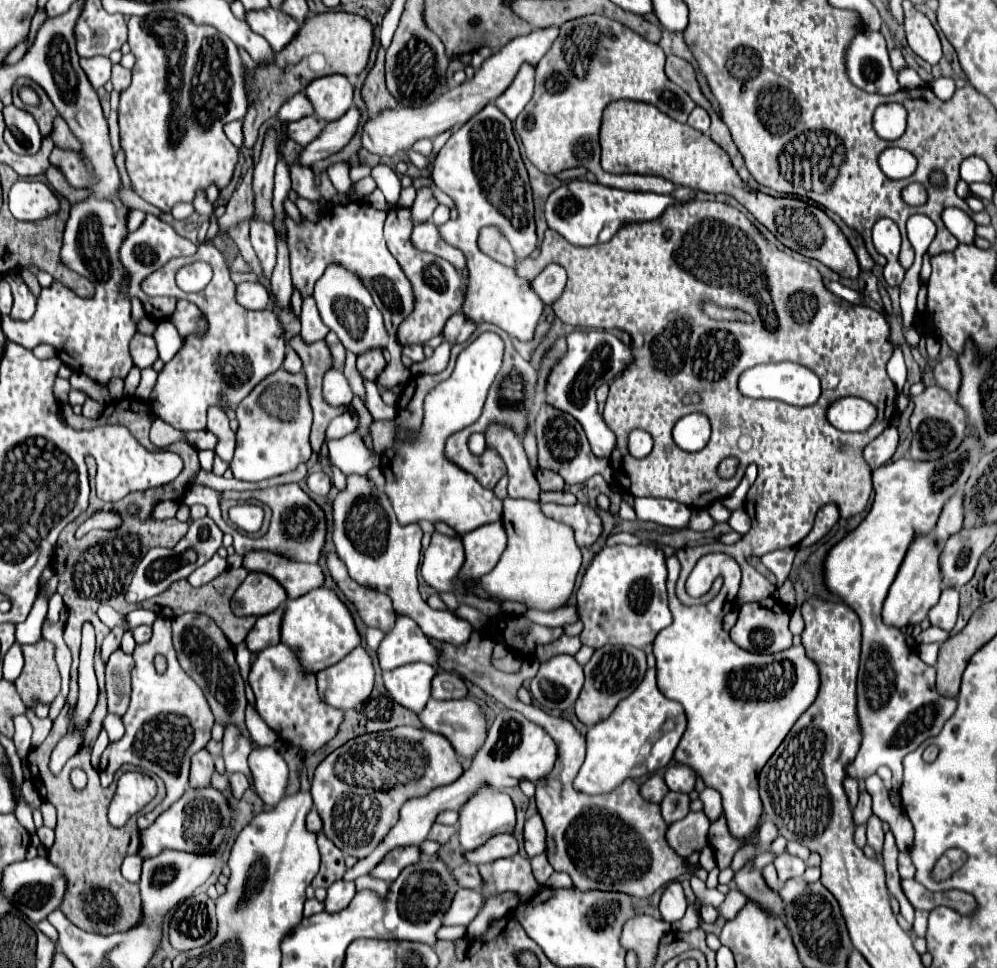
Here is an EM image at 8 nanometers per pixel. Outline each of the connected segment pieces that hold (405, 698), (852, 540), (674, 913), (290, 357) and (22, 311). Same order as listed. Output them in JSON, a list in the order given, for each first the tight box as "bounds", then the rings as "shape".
[{"bounds":[382,662,436,712],"shape":[[[416,662],[384,672],[382,678],[394,702],[412,712],[420,712],[424,708],[424,702],[428,702],[430,698],[432,674],[436,674],[436,668],[424,662]]]},{"bounds":[824,432,980,790],"shape":[[[972,432],[966,434],[960,450],[938,458],[936,462],[916,462],[910,458],[900,458],[896,462],[884,464],[872,472],[874,484],[874,502],[866,518],[858,524],[858,528],[850,530],[824,558],[824,584],[826,588],[840,596],[844,604],[848,604],[862,622],[862,656],[860,656],[860,674],[858,674],[858,716],[862,726],[862,746],[856,760],[848,766],[848,776],[852,778],[868,778],[880,766],[888,766],[892,770],[892,788],[898,790],[902,784],[902,758],[916,750],[924,740],[940,734],[944,722],[954,714],[956,700],[954,698],[940,698],[936,692],[936,670],[920,662],[918,654],[912,652],[906,644],[904,634],[896,626],[886,626],[882,622],[882,604],[886,600],[888,588],[894,582],[894,576],[904,560],[908,544],[914,540],[916,534],[930,534],[936,526],[936,518],[944,502],[960,490],[972,468],[978,464],[980,446],[972,442]]]},{"bounds":[660,882,686,924],"shape":[[[670,882],[668,888],[664,890],[662,898],[660,898],[660,914],[662,920],[668,924],[674,924],[678,920],[684,918],[686,912],[686,898],[684,898],[684,890],[680,886],[680,882]]]},{"bounds":[282,346,302,374],"shape":[[[288,346],[286,348],[286,358],[284,358],[284,364],[282,364],[282,368],[286,370],[286,372],[290,372],[290,374],[296,374],[296,372],[300,372],[302,370],[302,362],[300,362],[300,356]]]},{"bounds":[2,270,36,320],"shape":[[[12,270],[12,272],[2,274],[2,278],[12,288],[13,306],[12,312],[10,312],[12,320],[30,320],[34,316],[34,310],[36,310],[36,298],[32,296],[28,286],[24,284],[20,272]]]}]

